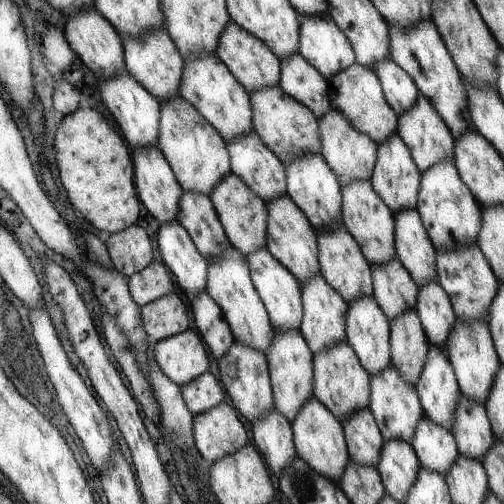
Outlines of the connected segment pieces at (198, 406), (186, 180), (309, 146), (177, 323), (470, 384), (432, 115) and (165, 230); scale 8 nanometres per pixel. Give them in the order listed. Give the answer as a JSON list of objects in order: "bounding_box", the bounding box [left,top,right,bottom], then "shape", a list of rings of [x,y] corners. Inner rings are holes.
[{"bounding_box":[180,372,224,415],"shape":[[[203,372],[190,382],[180,386],[182,398],[188,410],[195,415],[209,411],[224,400],[224,390],[214,374]]]},{"bounding_box":[157,97,232,195],"shape":[[[183,97],[160,101],[160,140],[157,143],[170,162],[184,191],[210,195],[218,184],[232,174],[227,142],[202,113]]]},{"bounding_box":[248,85,322,163],"shape":[[[278,85],[248,94],[252,100],[254,130],[283,163],[300,159],[307,153],[322,155],[319,118],[311,108],[285,93]]]},{"bounding_box":[141,292,190,343],"shape":[[[174,292],[146,303],[141,312],[145,329],[155,343],[184,332],[190,324],[188,310]]]},{"bounding_box":[445,318,502,406],"shape":[[[457,318],[449,340],[445,344],[447,356],[451,364],[455,367],[455,375],[458,377],[459,387],[463,396],[486,406],[487,399],[495,384],[495,377],[499,374],[502,361],[499,353],[496,352],[494,337],[491,329],[486,323],[472,323]]]},{"bounding_box":[398,96,456,171],"shape":[[[421,96],[414,107],[405,114],[399,115],[398,134],[411,151],[411,156],[420,168],[420,171],[428,171],[435,164],[455,159],[456,138],[448,128],[446,121],[440,116],[435,105],[426,97]]]},{"bounding_box":[158,221,209,297],"shape":[[[178,221],[160,224],[158,244],[164,264],[176,277],[178,286],[193,297],[206,290],[209,266],[206,257],[196,248],[191,233]]]}]

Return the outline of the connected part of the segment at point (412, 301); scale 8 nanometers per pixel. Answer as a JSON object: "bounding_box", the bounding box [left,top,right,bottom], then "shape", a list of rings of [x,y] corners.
{"bounding_box":[371,258,419,321],"shape":[[[394,258],[390,263],[383,265],[371,265],[371,268],[373,270],[375,287],[373,297],[378,301],[380,308],[387,313],[390,321],[393,321],[400,315],[404,315],[407,311],[416,310],[419,286],[415,283],[411,273],[407,271],[399,258]]]}

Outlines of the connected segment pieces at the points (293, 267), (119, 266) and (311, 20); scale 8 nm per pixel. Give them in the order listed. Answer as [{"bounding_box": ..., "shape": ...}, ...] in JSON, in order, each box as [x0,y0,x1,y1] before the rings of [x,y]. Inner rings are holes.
[{"bounding_box":[266,194,322,283],"shape":[[[288,194],[267,201],[266,204],[269,212],[267,249],[299,279],[300,283],[322,275],[316,228],[308,220],[303,209]]]},{"bounding_box":[107,224,154,278],"shape":[[[131,224],[130,227],[110,235],[107,242],[113,267],[126,278],[146,268],[154,260],[154,246],[144,228]]]},{"bounding_box":[298,14,357,77],"shape":[[[328,14],[300,16],[298,52],[325,77],[334,77],[357,62],[343,29]]]}]

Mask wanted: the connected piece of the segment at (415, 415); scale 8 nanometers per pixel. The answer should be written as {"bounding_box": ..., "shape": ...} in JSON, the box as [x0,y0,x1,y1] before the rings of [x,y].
{"bounding_box":[370,364,423,442],"shape":[[[391,364],[378,375],[371,377],[370,412],[375,415],[379,428],[382,430],[383,439],[389,441],[400,439],[411,442],[417,427],[423,418],[423,405],[419,400],[419,393],[400,375],[399,369]]]}

